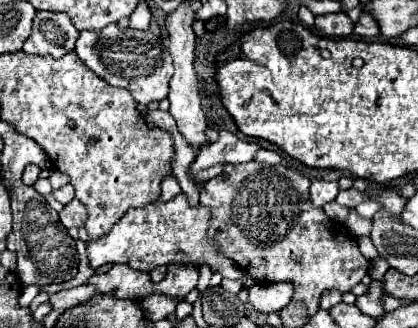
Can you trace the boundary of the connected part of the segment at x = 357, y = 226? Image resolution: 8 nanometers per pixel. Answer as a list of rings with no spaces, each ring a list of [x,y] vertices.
[[[350,209],[348,211],[348,217],[346,217],[346,225],[350,227],[350,231],[358,237],[362,235],[368,235],[372,231],[372,221],[370,219],[364,219],[356,213],[356,209]]]

